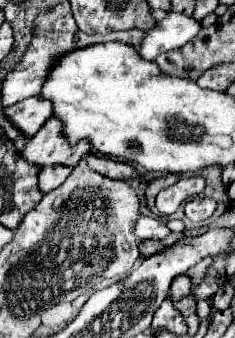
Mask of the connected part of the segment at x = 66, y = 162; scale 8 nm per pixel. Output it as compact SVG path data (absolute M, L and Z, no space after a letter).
M49 118L41 130L25 144L25 148L19 152L23 160L27 160L29 164L35 164L39 168L45 166L77 166L79 160L89 154L91 148L89 144L77 144L77 148L73 148L65 136L61 136L61 124L57 124L57 120Z

